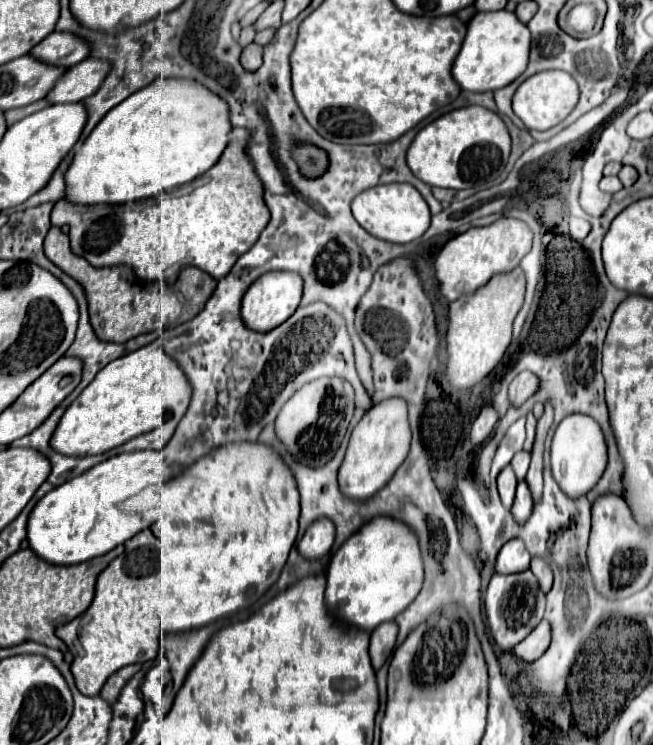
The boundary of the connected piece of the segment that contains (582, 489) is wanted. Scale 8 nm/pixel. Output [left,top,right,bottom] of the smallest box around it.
[550,414,608,498]

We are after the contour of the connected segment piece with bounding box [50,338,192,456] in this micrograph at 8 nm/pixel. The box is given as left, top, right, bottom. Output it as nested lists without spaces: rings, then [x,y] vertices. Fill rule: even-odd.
[[[158,338],[102,368],[64,412],[50,444],[56,452],[66,456],[92,456],[168,423],[170,440],[188,410],[190,398],[192,386],[186,374],[178,362],[164,352],[162,340]],[[166,366],[174,366],[174,370],[166,370]]]

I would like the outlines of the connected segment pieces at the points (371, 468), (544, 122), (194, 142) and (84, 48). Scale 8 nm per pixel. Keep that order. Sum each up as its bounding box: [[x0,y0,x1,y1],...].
[[338,398,412,500],[512,70,578,130],[66,78,230,204],[30,32,90,68]]

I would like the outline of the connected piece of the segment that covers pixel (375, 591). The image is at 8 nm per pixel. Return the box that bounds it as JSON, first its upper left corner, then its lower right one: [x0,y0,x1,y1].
[326,516,424,632]

